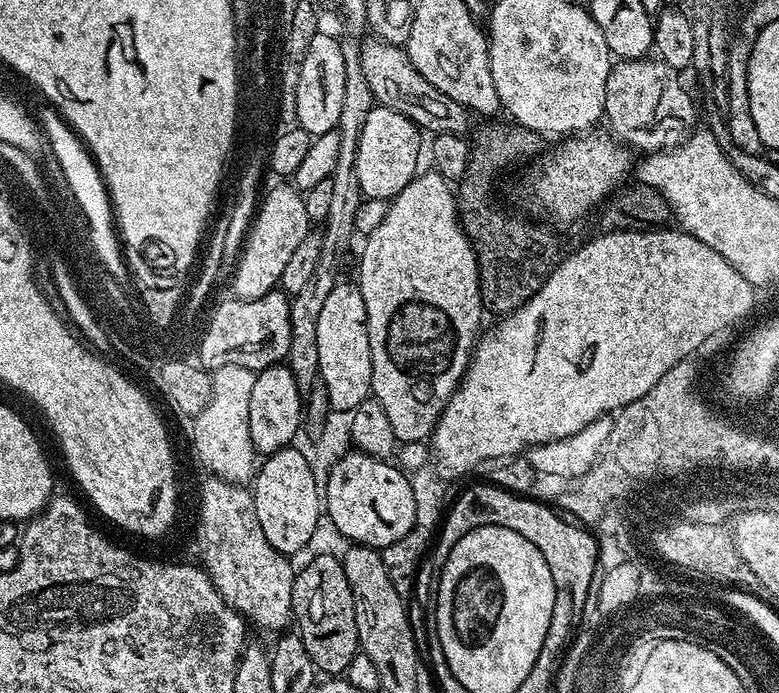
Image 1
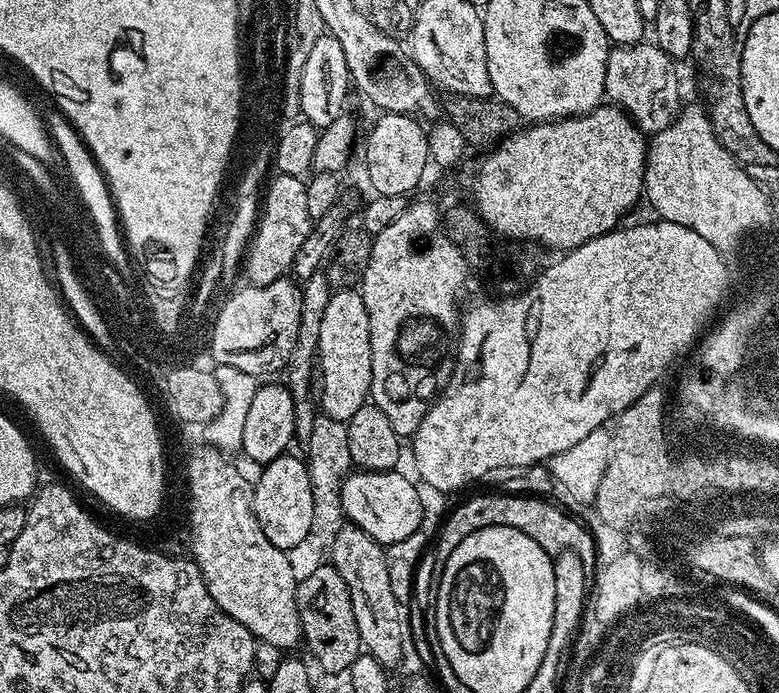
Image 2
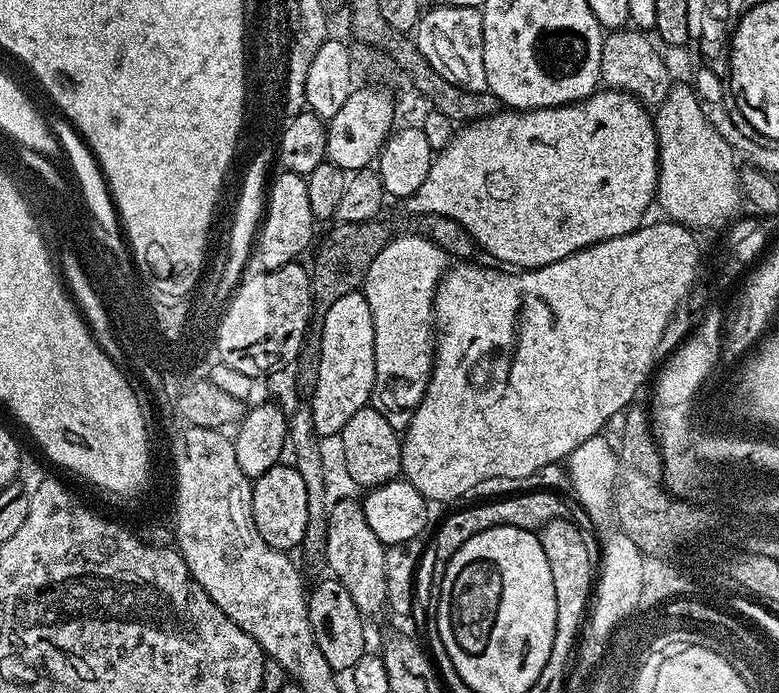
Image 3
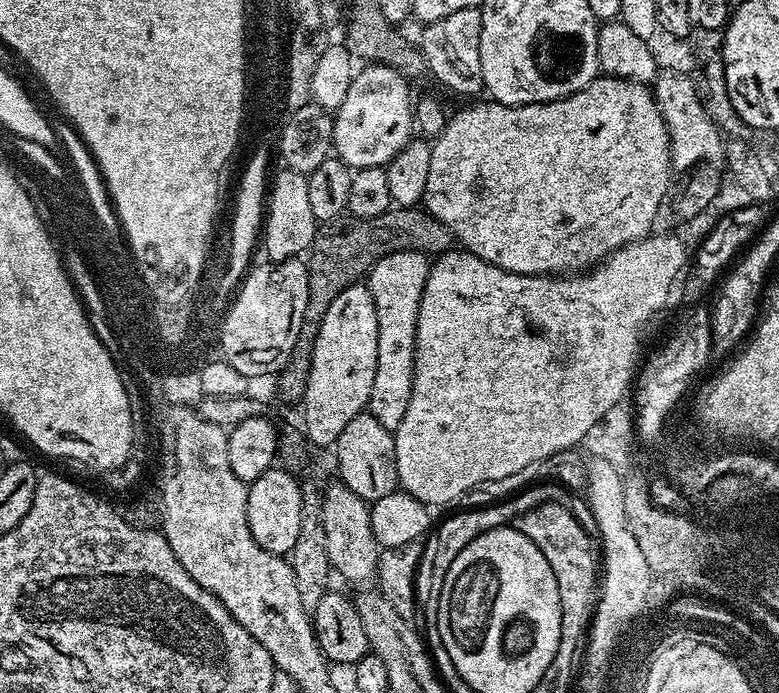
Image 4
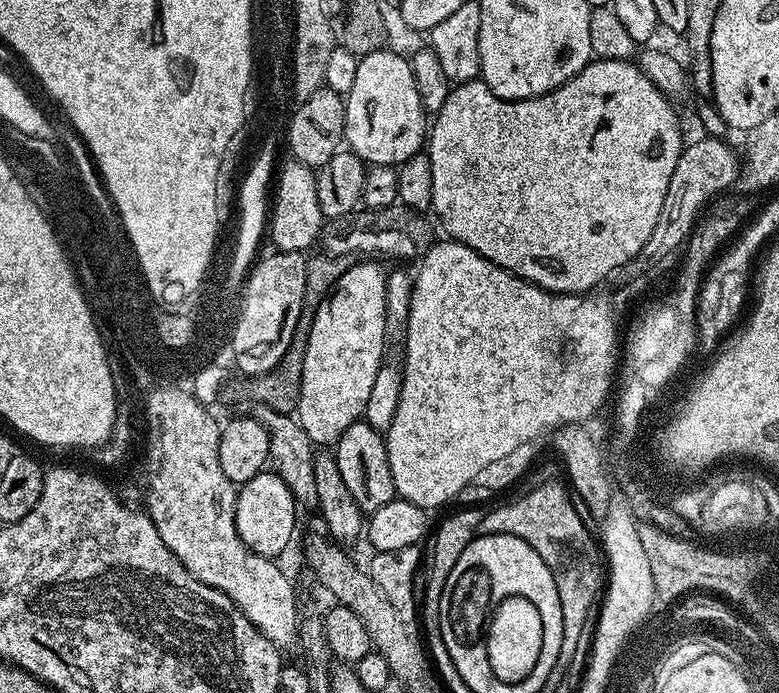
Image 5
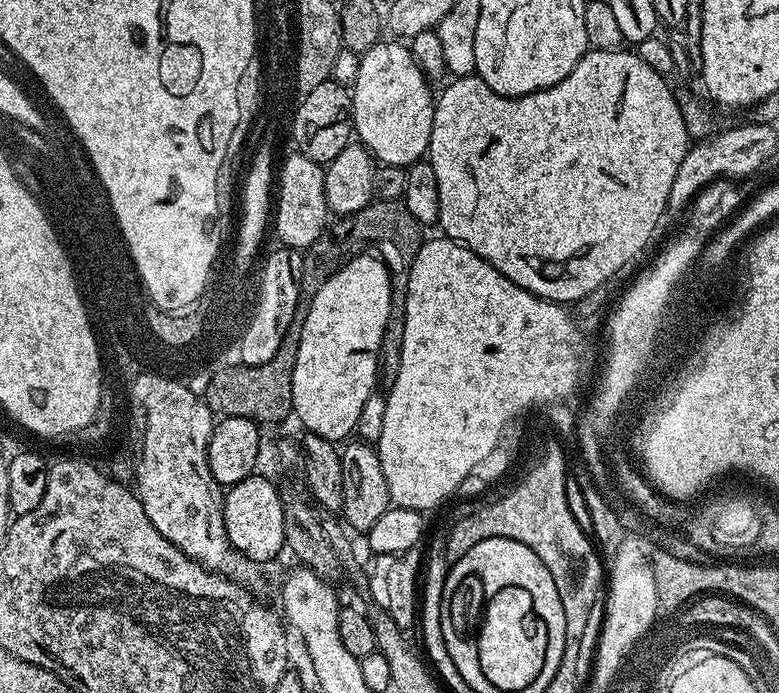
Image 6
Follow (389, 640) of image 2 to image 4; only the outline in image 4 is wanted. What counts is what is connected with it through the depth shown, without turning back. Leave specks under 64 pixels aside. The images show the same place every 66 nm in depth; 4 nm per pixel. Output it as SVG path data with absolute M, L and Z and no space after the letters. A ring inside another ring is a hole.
M328 482L322 502L323 529L326 530L326 550L329 551L331 571L356 586L364 586L367 580L376 580L376 567L382 545L376 541L372 529L372 510L369 501L358 498L350 486Z

